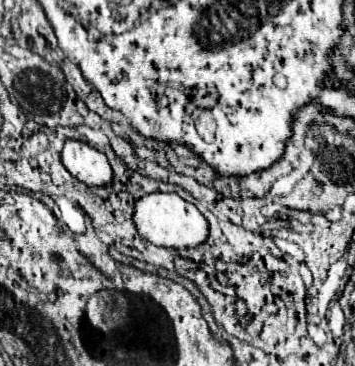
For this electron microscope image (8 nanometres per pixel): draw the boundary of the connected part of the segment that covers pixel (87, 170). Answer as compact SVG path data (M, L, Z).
M67 139L61 159L65 169L79 181L83 181L89 187L95 185L107 185L111 183L113 171L105 157L105 153L93 149L91 145L75 139Z

